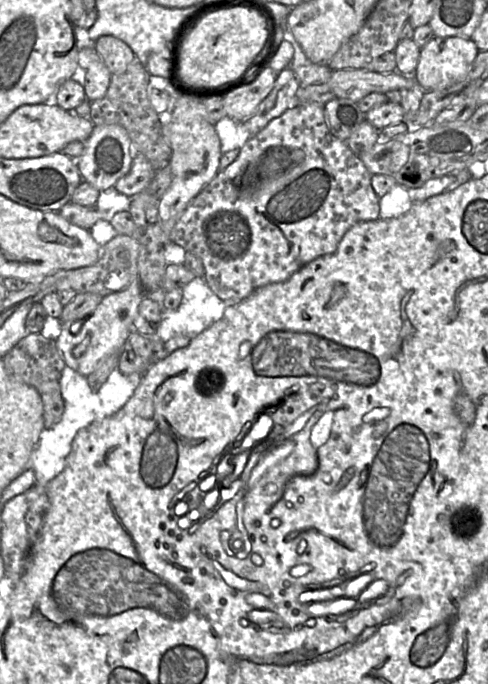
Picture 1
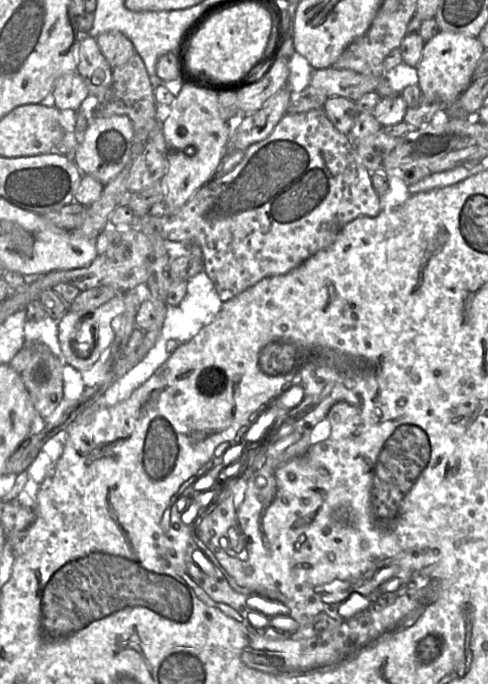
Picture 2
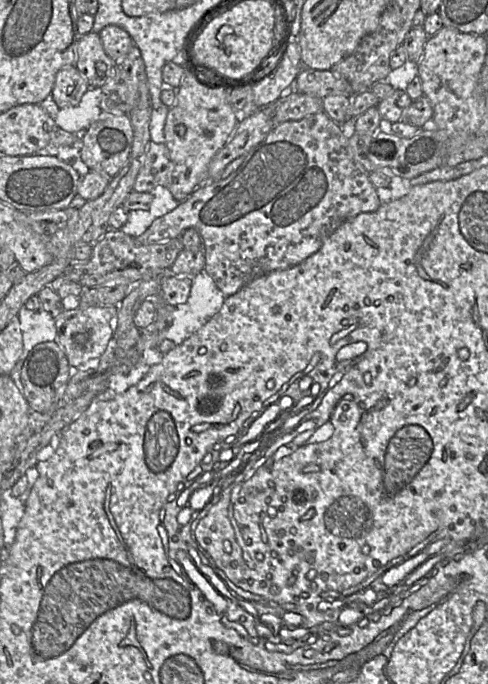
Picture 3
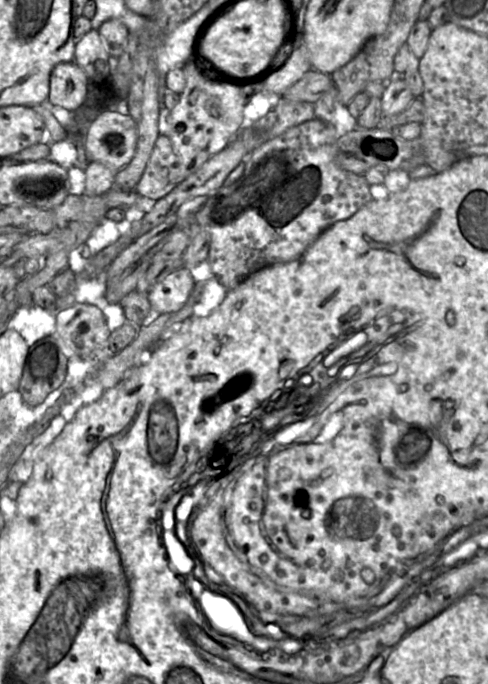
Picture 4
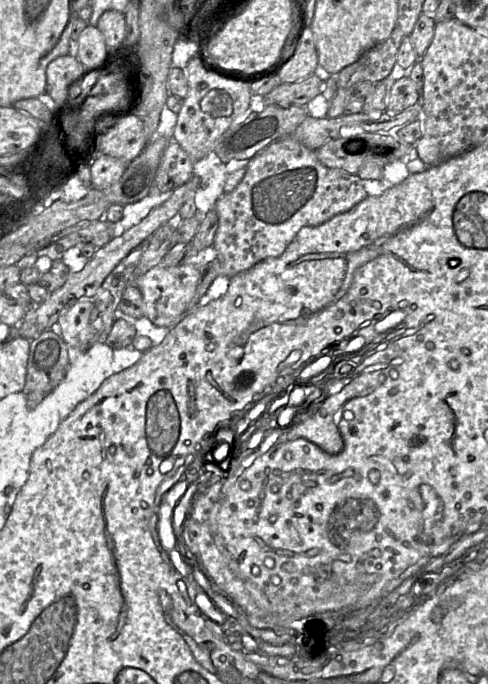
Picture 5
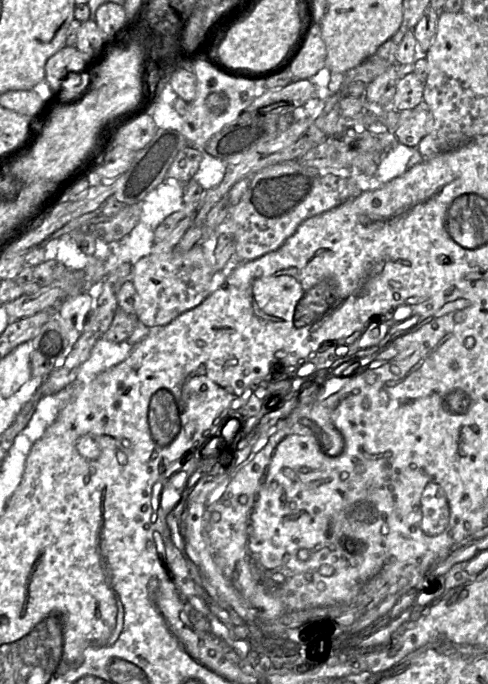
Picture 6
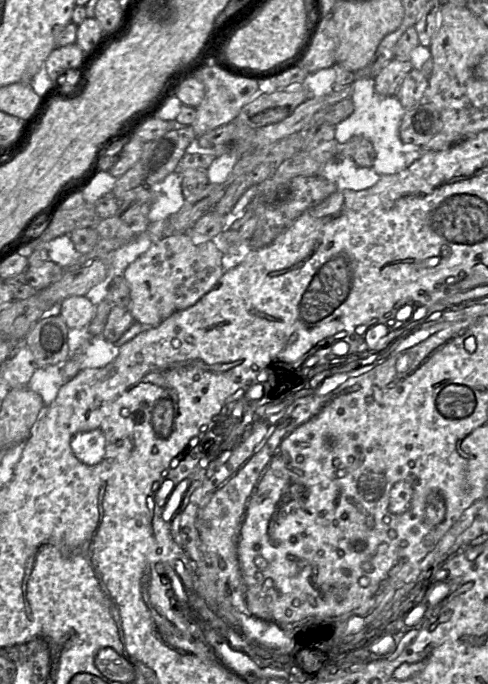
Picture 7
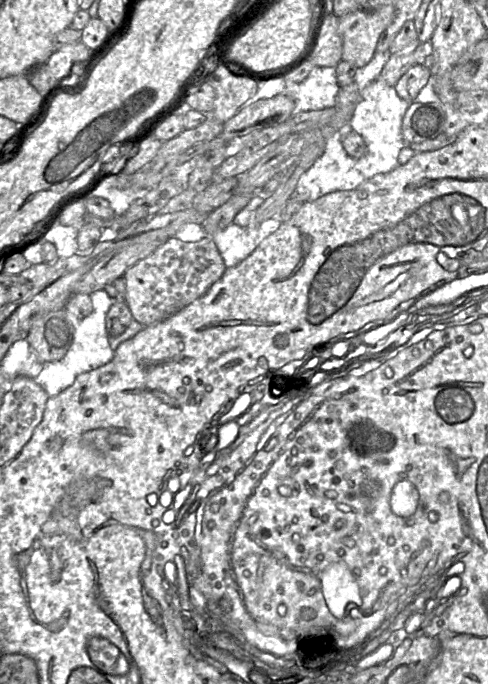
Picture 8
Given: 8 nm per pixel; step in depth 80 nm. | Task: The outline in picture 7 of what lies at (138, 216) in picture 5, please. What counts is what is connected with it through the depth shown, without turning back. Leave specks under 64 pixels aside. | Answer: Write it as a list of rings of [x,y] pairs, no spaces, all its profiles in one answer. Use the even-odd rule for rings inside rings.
[[[174,171],[151,188],[153,202],[148,214],[150,223],[167,220],[186,204],[182,192],[182,181],[183,176]]]

